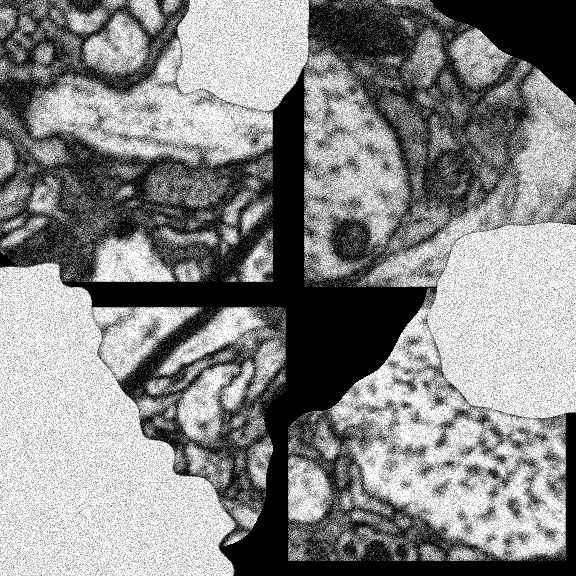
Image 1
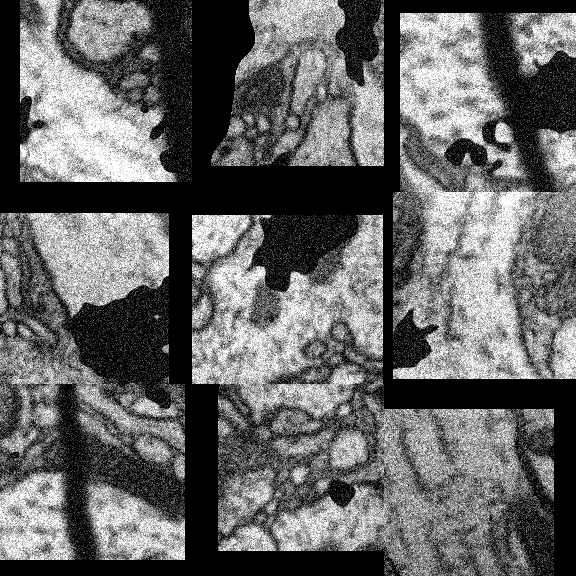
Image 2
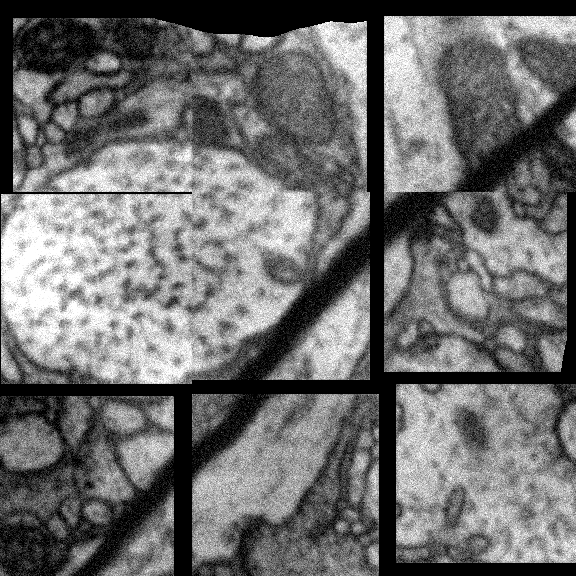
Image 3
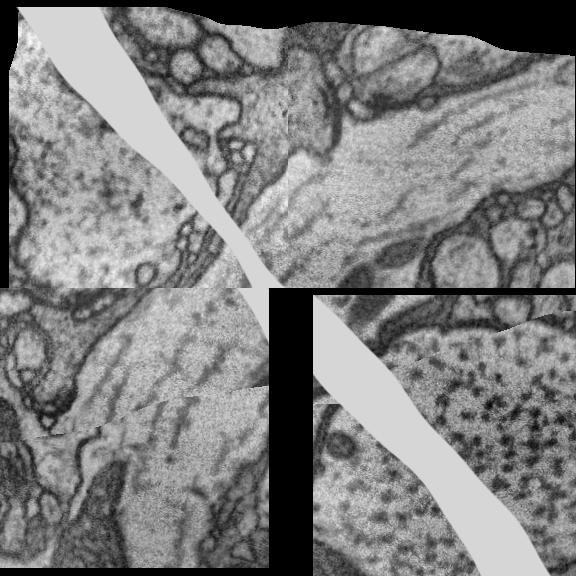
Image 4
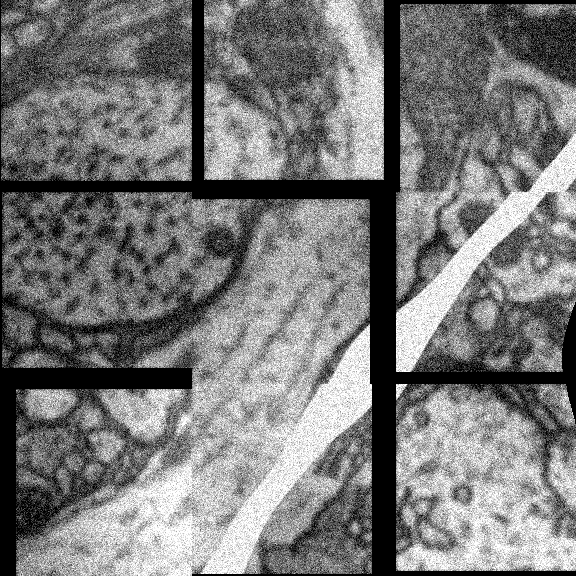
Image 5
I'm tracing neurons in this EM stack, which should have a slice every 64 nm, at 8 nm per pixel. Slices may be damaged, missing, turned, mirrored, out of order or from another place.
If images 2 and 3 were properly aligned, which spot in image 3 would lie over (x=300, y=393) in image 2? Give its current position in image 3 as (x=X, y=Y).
(x=515, y=246)

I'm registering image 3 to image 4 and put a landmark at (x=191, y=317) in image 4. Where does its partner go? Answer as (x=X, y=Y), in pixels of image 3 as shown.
(x=317, y=329)

